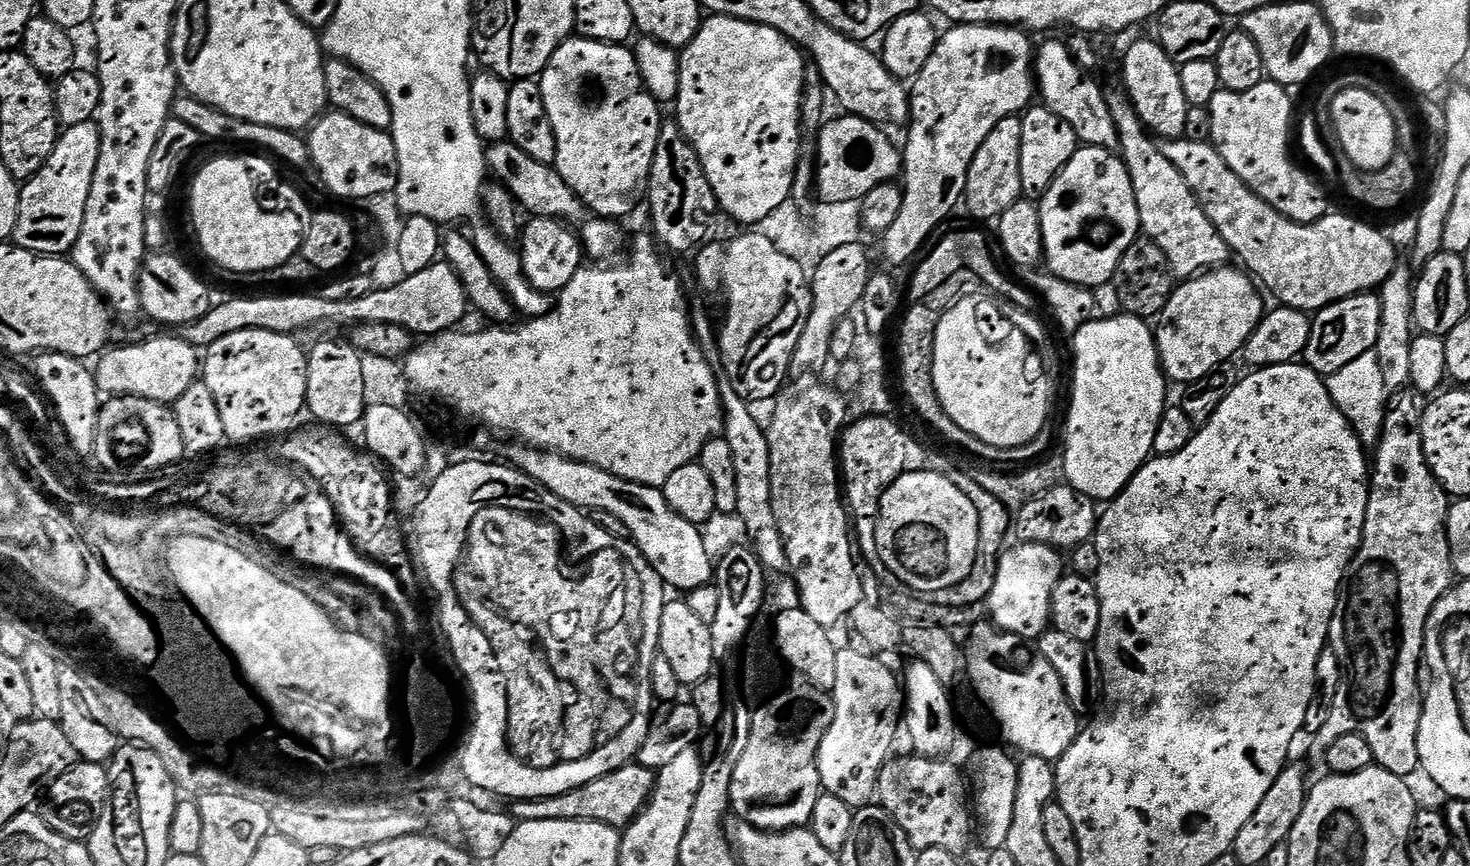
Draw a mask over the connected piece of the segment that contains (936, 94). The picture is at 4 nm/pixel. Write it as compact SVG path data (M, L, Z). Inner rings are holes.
M958 24L949 27L949 29L949 32L946 33L945 36L943 33L943 35L937 39L936 49L930 54L926 66L922 66L922 70L914 77L914 83L910 88L912 114L910 123L906 128L906 131L908 131L908 141L902 144L902 187L904 190L902 210L898 213L898 218L894 221L894 226L890 226L890 230L886 230L882 234L882 240L884 240L884 256L892 264L906 263L924 243L926 243L925 245L929 243L928 235L930 235L956 207L958 209L961 207L964 199L964 191L966 190L966 182L968 181L970 162L974 162L974 154L978 154L978 146L982 146L982 142L986 142L986 134L990 134L990 130L994 130L994 126L998 126L998 122L1002 122L1002 118L1020 116L1021 113L1033 103L1034 97L1038 92L1034 79L1033 37L1029 35L1025 29L1010 28L999 24Z

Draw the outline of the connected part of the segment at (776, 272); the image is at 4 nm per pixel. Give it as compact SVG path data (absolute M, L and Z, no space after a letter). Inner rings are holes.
M744 230L741 236L728 240L725 244L708 242L695 253L696 276L704 288L728 288L728 313L724 325L718 328L718 347L723 375L738 390L743 400L775 401L785 387L784 379L792 372L794 350L802 330L806 330L806 318L812 309L812 285L810 278L794 259L778 250L770 238L763 237L757 230Z

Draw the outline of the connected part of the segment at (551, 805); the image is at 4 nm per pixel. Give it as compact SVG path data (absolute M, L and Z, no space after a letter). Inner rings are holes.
M638 763L627 764L594 782L590 782L581 788L566 790L566 794L558 794L550 798L538 798L537 800L518 800L511 805L510 813L517 822L539 822L550 819L574 819L574 820L593 820L594 822L605 823L617 830L625 829L648 802L648 797L655 786L657 773L651 768L643 768Z

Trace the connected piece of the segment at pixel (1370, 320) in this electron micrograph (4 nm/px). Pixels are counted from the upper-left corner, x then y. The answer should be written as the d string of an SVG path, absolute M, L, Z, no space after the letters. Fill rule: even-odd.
M1360 292L1356 296L1321 308L1310 320L1303 363L1320 376L1325 378L1332 376L1338 370L1342 370L1342 366L1354 362L1354 358L1362 358L1362 354L1375 349L1380 326L1382 326L1380 297L1372 292Z

